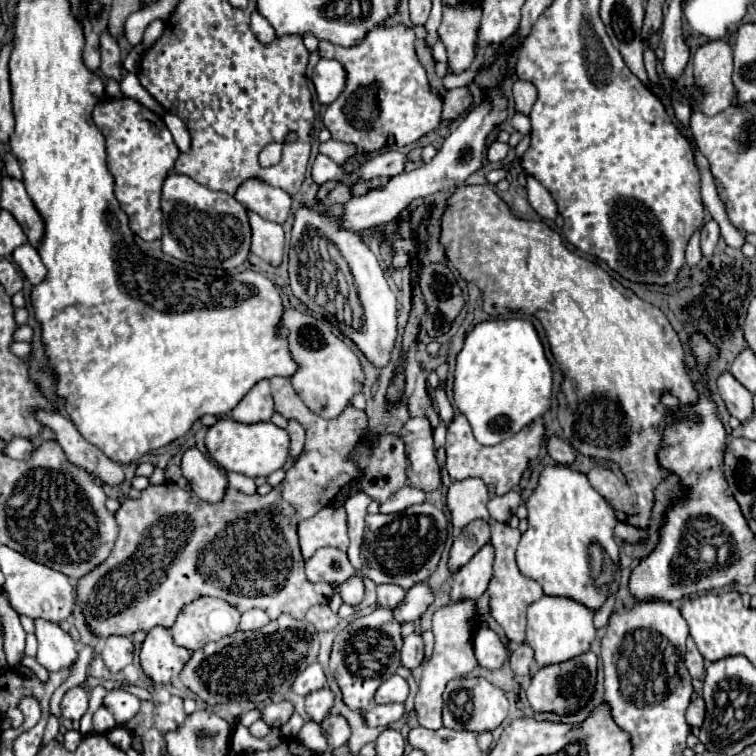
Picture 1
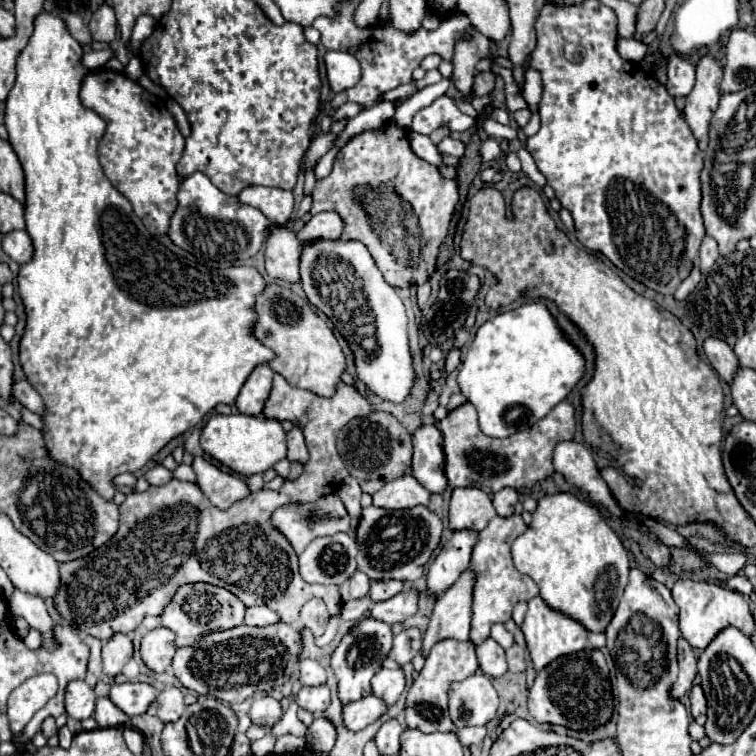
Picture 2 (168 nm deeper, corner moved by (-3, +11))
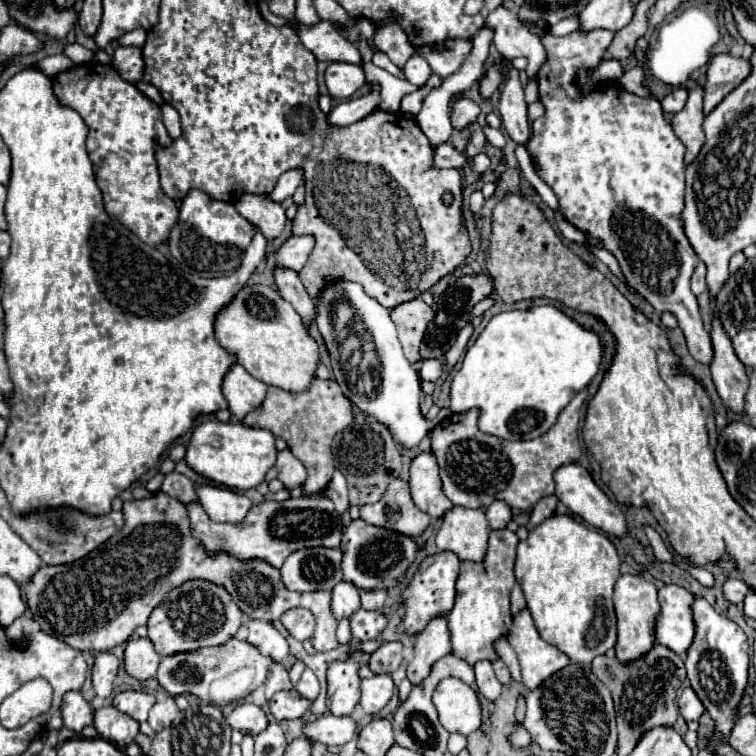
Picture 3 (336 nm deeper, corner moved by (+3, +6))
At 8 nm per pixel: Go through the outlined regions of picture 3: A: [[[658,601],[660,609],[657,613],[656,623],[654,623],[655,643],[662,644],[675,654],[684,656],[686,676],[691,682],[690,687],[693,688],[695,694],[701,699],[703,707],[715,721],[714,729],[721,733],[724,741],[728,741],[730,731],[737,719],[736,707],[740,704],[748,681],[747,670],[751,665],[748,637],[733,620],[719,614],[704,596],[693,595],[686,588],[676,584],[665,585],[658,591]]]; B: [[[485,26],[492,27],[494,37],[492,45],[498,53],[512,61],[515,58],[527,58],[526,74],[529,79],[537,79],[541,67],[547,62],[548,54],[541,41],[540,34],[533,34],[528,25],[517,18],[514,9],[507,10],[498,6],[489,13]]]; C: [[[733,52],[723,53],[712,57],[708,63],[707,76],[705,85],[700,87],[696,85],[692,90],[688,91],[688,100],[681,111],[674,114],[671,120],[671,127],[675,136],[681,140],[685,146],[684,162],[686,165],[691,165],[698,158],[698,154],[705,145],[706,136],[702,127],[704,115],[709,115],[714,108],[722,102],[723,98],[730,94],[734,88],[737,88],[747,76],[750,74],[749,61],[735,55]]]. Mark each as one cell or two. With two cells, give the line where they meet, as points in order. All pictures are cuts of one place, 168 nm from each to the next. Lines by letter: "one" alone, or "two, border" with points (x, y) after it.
A: two, border (694, 595), (690, 605), (693, 636), (684, 656)
B: one
C: two, border (702, 87), (702, 111), (704, 114)

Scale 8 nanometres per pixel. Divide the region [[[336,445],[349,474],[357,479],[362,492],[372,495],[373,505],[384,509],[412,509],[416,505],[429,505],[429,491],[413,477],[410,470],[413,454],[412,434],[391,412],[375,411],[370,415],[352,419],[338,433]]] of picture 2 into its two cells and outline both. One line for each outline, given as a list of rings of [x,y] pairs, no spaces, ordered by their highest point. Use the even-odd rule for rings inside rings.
[[[375,411],[352,419],[338,433],[336,445],[349,474],[357,479],[362,492],[372,496],[388,481],[394,481],[411,471],[412,434],[391,412]]]
[[[410,471],[394,481],[388,481],[372,498],[373,505],[384,509],[412,509],[416,505],[428,506],[430,493]]]

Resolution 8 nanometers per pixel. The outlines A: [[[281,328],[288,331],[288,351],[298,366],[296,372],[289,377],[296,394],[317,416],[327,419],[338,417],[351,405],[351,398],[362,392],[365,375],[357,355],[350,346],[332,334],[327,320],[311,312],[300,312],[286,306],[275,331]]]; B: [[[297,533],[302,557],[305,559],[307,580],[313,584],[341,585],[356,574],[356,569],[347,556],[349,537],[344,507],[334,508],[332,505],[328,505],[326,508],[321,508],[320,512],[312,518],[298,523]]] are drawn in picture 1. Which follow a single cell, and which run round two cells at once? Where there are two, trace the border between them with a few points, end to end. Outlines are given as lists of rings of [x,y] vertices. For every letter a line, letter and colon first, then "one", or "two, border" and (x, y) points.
A: one
B: two, border (346, 551), (334, 546), (321, 546), (305, 560)

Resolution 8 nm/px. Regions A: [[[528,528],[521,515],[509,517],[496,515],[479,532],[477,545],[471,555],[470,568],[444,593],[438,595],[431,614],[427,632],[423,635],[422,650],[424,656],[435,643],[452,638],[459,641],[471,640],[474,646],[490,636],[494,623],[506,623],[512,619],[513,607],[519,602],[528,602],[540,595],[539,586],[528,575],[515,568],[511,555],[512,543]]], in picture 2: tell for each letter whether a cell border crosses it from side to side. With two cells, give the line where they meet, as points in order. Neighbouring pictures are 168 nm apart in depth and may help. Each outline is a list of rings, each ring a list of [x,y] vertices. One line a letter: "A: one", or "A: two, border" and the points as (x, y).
A: two, border (470, 567), (474, 573), (470, 639)

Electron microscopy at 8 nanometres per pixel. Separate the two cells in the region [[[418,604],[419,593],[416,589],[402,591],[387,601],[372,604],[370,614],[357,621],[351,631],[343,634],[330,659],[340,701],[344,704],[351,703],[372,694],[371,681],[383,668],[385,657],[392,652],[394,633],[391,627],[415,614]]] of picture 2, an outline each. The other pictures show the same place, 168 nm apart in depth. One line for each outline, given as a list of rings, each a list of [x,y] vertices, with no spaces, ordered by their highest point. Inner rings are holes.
[[[409,589],[397,593],[387,601],[372,604],[369,616],[394,626],[395,623],[405,621],[407,617],[415,614],[418,610],[418,604],[418,591]]]
[[[366,616],[356,622],[348,633],[343,634],[341,642],[333,651],[331,668],[335,682],[338,684],[338,697],[344,704],[358,701],[372,694],[370,687],[373,677],[383,668],[385,657],[391,655],[394,644],[392,625]]]

